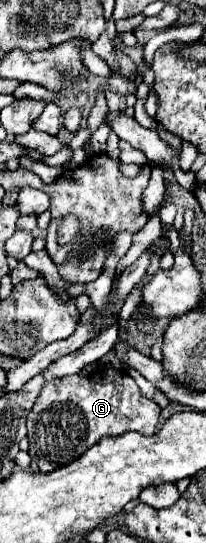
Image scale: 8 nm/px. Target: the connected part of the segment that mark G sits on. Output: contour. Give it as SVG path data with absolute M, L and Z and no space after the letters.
M97 369L89 377L69 375L45 383L31 415L27 415L29 455L37 461L43 473L51 473L79 459L101 437L137 431L153 435L159 423L161 407L145 399L139 389L133 389L133 379L121 369Z

